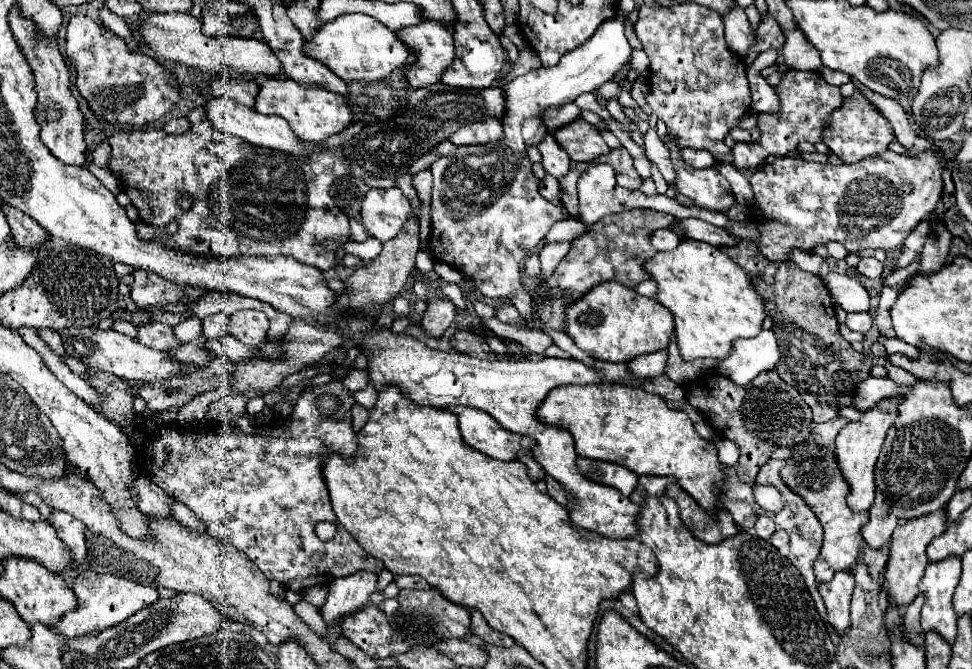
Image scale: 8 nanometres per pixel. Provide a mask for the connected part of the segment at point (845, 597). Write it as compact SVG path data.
M840 570L830 582L818 584L828 610L828 622L838 634L844 634L850 622L850 598L854 590L854 574L850 570Z

